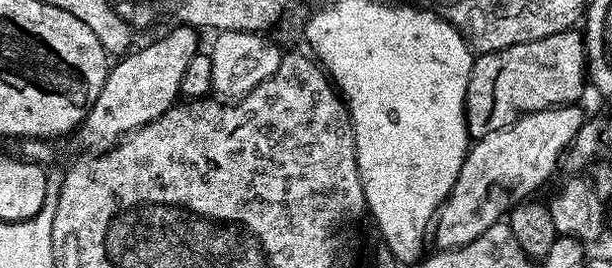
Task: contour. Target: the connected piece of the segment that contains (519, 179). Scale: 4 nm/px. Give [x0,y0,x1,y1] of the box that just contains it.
[431,104,583,249]

